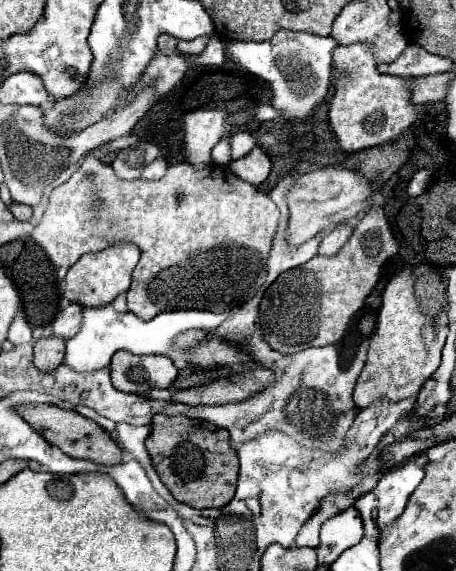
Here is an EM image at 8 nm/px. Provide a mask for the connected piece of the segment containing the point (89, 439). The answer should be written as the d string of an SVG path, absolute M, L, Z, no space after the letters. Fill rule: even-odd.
M39 404L39 406L21 408L21 414L33 428L37 428L45 436L45 440L49 440L49 444L55 444L57 448L61 448L71 458L91 460L91 462L109 464L109 466L119 464L123 460L123 450L111 438L111 434L105 432L97 422L81 416L79 412L61 410L61 408L51 406L51 404Z

